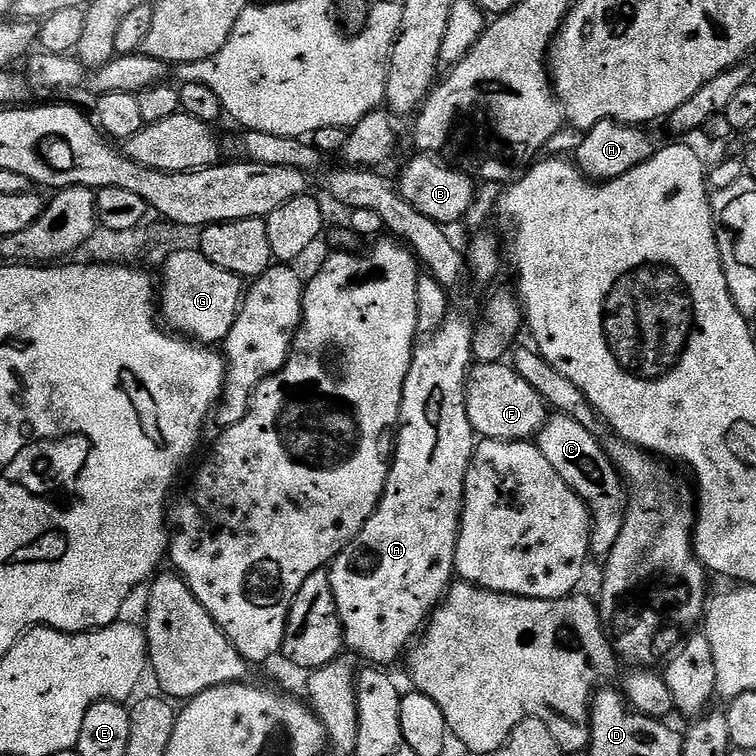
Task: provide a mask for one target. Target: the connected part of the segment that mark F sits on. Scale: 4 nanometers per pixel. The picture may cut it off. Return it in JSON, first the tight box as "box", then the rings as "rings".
{"box":[466,361,550,442],"rings":[[[500,361],[498,363],[475,363],[468,373],[466,381],[467,417],[472,423],[472,431],[477,437],[485,440],[518,440],[521,442],[531,441],[539,437],[544,428],[544,421],[548,419],[550,412],[546,407],[544,399],[526,382],[517,376],[515,367]]]}

